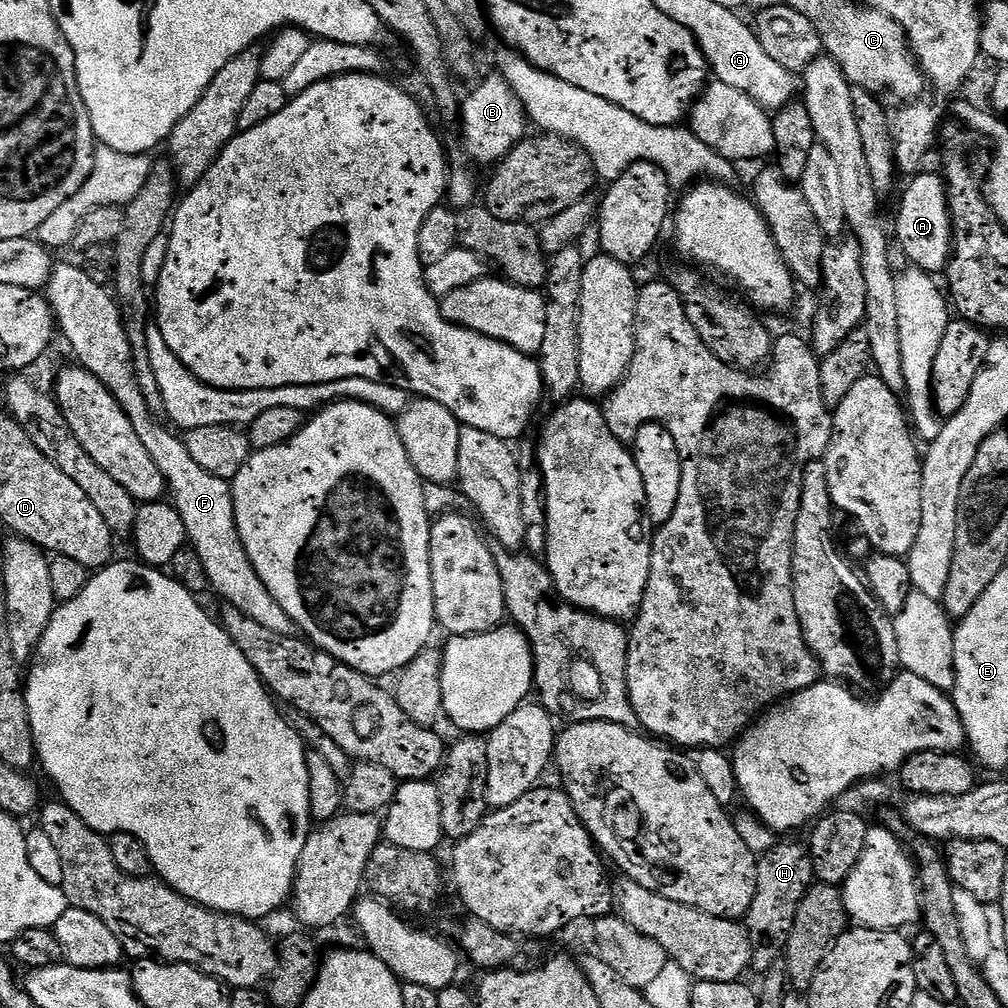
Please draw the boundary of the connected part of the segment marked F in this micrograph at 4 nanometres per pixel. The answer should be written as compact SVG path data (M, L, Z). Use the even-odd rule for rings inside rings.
M57 263L48 281L46 299L52 308L59 335L68 339L76 355L75 363L94 374L94 378L98 378L98 382L102 382L102 386L114 394L118 406L122 406L126 418L130 418L130 426L134 426L142 446L146 446L150 458L154 458L154 466L162 470L170 503L178 510L178 514L182 514L182 526L186 526L188 544L196 551L198 558L202 558L209 589L213 593L216 591L227 607L242 610L246 618L254 618L254 622L259 622L266 630L274 634L296 636L298 629L295 622L290 614L286 614L286 610L282 610L282 606L278 606L278 602L274 602L246 554L238 534L238 522L234 518L231 483L214 478L214 474L202 470L202 466L194 462L190 450L186 450L183 439L175 431L167 432L162 426L164 424L146 406L134 376L130 342L116 296L105 285L94 282L94 278L90 278L90 274L86 274L79 263Z

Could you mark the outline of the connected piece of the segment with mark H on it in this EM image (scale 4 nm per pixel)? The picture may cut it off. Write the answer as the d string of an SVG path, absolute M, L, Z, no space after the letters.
M773 843L756 861L756 889L754 902L750 902L750 910L746 917L747 931L753 937L764 936L767 932L787 934L794 926L794 914L798 914L802 898L813 883L812 859L807 847L803 843Z

